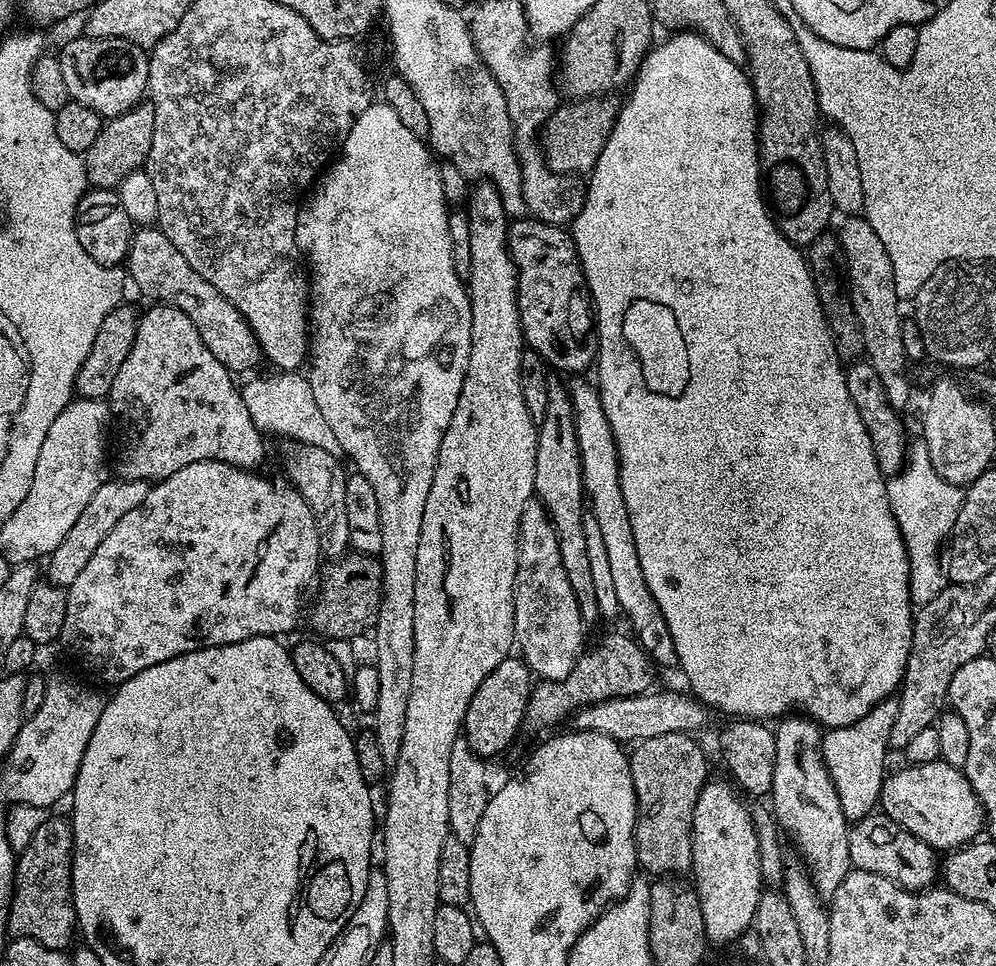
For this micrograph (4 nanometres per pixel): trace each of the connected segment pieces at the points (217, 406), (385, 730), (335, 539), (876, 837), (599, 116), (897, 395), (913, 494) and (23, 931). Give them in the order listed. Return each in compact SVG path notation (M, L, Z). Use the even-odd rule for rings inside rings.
M168 304L151 305L148 313L139 317L136 325L134 346L126 354L118 374L114 377L114 386L106 397L114 424L120 427L120 453L115 453L115 475L121 480L146 480L159 482L178 474L182 466L199 460L217 460L223 464L232 464L235 468L259 469L264 460L264 440L261 430L251 420L241 396L241 389L235 384L233 373L206 350L202 334L182 310Z
M372 102L354 122L350 134L340 145L338 155L331 161L330 167L315 181L310 195L301 203L300 213L296 219L296 241L310 273L310 367L307 369L306 377L313 387L319 409L322 410L326 422L330 424L338 438L343 455L347 459L349 456L353 466L356 467L353 469L364 476L366 482L370 482L370 486L374 486L374 494L378 498L378 514L382 514L382 550L378 559L382 566L384 593L382 606L378 610L378 622L374 629L374 637L376 636L374 665L379 677L374 731L378 745L382 749L382 757L387 762L394 762L398 758L398 750L402 750L406 705L410 703L410 686L414 686L414 578L418 566L418 534L422 534L422 510L426 510L430 482L434 482L434 466L438 450L442 446L442 434L446 434L446 426L450 426L450 418L458 407L458 394L462 394L462 382L466 378L470 362L472 321L470 302L465 281L454 270L450 230L447 229L449 213L450 205L442 194L440 164L430 151L429 145L421 137L406 130L406 125L399 120L398 114L394 114L389 104Z
M286 440L280 452L284 460L287 481L299 490L314 514L318 531L320 553L327 559L339 559L349 549L349 522L346 509L347 469L344 470L342 460L327 450L306 443Z
M873 814L855 821L848 829L848 842L853 868L882 874L882 878L894 882L907 892L927 890L937 883L937 849L922 842L922 838L914 838L910 830L902 830L902 826L898 826L889 816Z
M605 94L603 96L590 96L588 97L587 100L564 102L561 103L559 107L557 107L556 111L553 112L552 117L549 118L549 120L544 123L544 127L541 128L538 133L538 143L541 152L543 152L544 154L544 161L546 161L548 167L551 168L552 171L557 172L558 174L562 174L563 176L575 176L575 177L579 177L581 175L580 172L584 172L583 174L591 173L592 167L594 167L598 162L598 154L602 154L602 146L606 146L606 138L610 138L610 130L612 129L612 127L614 126L614 122L616 121L618 104L615 104L615 102L612 101L612 99L613 97L608 94Z
M863 216L845 217L842 222L843 224L840 229L837 229L836 235L843 248L845 277L849 284L851 302L858 315L858 326L862 326L864 356L868 363L874 366L874 370L878 370L878 378L882 378L882 388L886 390L886 398L890 402L890 406L904 410L904 407L912 400L912 384L908 381L910 361L902 346L902 314L899 314L902 302L894 287L894 270L890 263L890 254L886 253L881 238Z
M923 438L913 439L909 443L904 469L898 475L891 477L887 481L887 485L890 508L900 527L900 533L904 539L906 554L910 562L910 582L908 583L910 598L913 605L919 606L938 598L938 594L942 594L942 590L948 587L950 583L946 575L945 565L942 563L942 549L945 547L946 541L951 537L956 515L960 509L960 504L964 501L964 493L957 485L946 482L946 478L942 478L938 474L938 470L934 470Z
M52 814L38 826L34 838L30 838L30 846L17 855L16 881L12 884L12 901L8 907L9 937L34 938L34 942L42 942L42 946L61 950L73 943L72 932L74 936L78 928L72 901L73 846L71 823L65 817L63 820Z

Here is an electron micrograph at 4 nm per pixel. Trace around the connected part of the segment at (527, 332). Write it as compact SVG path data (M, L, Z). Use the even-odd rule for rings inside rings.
M516 218L509 223L508 226L508 249L512 255L512 261L516 267L516 301L518 302L518 318L522 326L522 334L524 335L525 345L531 351L537 352L538 355L548 365L549 369L560 372L576 372L572 374L584 374L584 372L593 367L596 363L596 354L598 351L598 341L594 331L594 309L592 301L588 294L588 285L584 283L584 271L580 265L580 259L576 253L576 247L572 241L571 231L567 227L559 224L544 224L541 220L535 218Z

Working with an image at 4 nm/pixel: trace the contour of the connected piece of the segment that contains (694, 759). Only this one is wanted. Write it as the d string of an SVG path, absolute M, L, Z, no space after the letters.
M686 732L658 734L658 738L646 738L631 749L628 765L636 795L636 863L641 869L653 872L656 878L676 878L679 872L692 870L692 819L698 794L710 779L710 763L700 749L699 739Z

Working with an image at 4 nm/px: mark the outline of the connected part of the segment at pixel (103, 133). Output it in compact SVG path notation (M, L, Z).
M150 102L135 104L129 112L121 116L113 116L102 126L98 138L90 146L88 152L83 153L84 169L88 175L89 185L96 190L119 189L122 178L128 174L141 171L147 165L150 154L150 142L154 138L154 106Z

